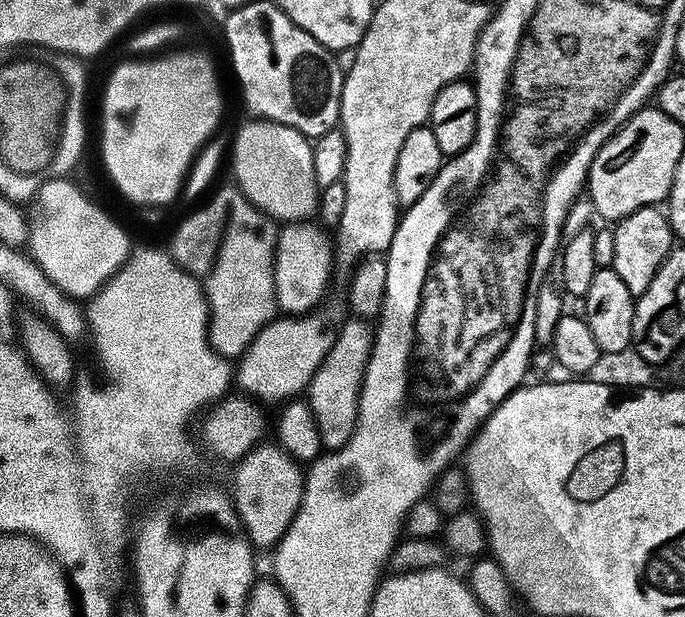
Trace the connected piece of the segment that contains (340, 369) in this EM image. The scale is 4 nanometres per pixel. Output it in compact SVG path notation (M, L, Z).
M348 318L345 324L337 327L330 354L322 358L322 366L318 366L314 378L308 383L306 403L312 408L320 443L325 449L335 450L346 446L354 434L360 409L360 391L364 385L366 366L372 357L373 339L374 328L367 319Z

